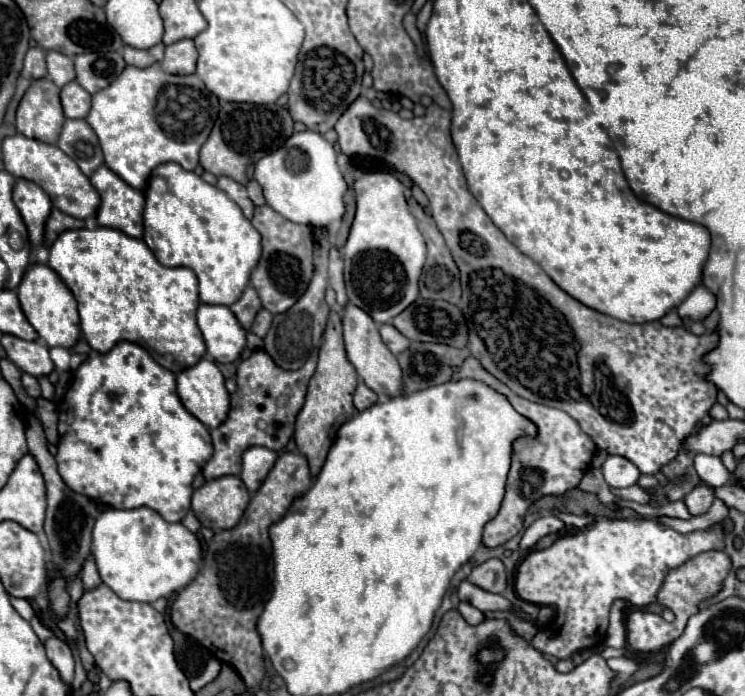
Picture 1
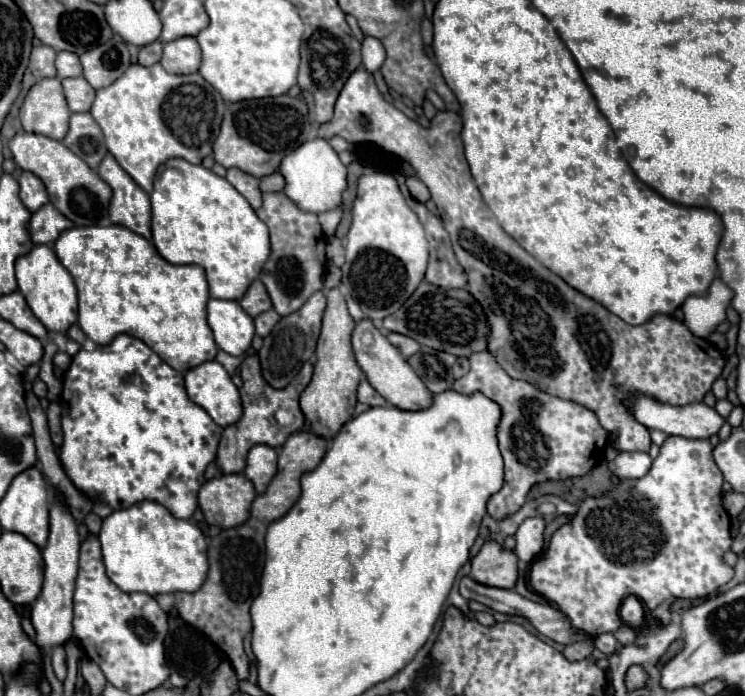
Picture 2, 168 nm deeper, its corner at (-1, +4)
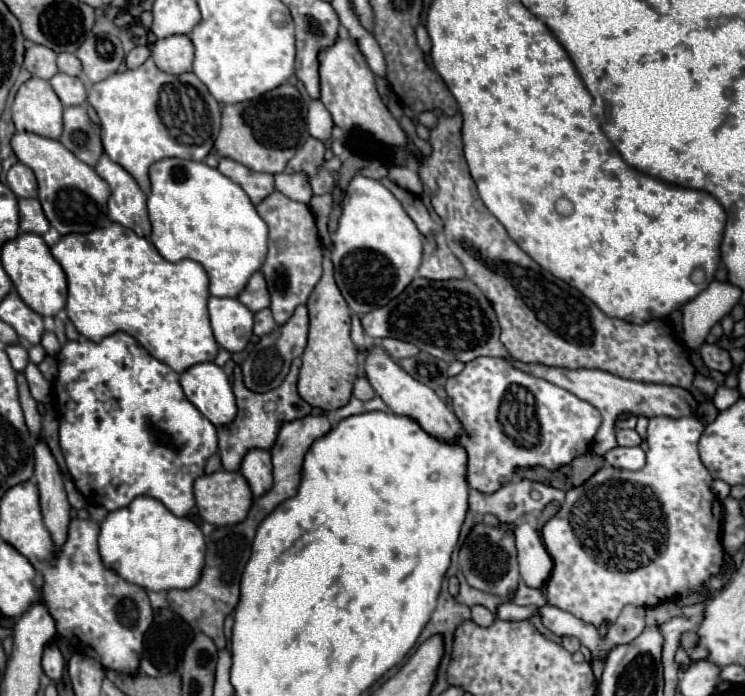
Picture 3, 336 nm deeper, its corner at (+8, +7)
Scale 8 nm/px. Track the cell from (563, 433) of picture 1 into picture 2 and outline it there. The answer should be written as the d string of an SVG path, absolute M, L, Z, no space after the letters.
M489 351L475 353L469 357L469 361L471 361L471 371L467 375L463 375L461 379L457 379L453 389L457 393L463 393L463 395L471 395L475 391L481 391L485 397L493 399L501 407L501 413L503 413L499 419L499 425L497 425L497 441L499 441L499 449L501 449L501 455L505 461L505 483L487 501L487 511L491 517L503 519L503 517L515 513L525 503L525 497L535 483L547 481L547 479L581 477L601 461L601 453L605 453L609 433L599 425L599 419L593 411L589 411L587 407L583 407L579 403L565 401L565 399L559 399L555 395L543 393L527 381L509 377L501 369L501 365L493 359L493 355Z

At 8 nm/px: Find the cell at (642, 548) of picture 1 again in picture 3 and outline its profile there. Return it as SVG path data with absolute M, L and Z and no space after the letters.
M690 416L690 418L680 418L680 420L668 420L668 418L652 418L648 422L648 450L646 450L646 466L642 470L636 470L636 472L626 472L626 470L620 470L620 468L612 468L612 466L604 466L600 468L588 482L584 482L582 486L578 488L572 488L566 492L566 500L560 508L560 512L550 518L544 528L542 528L542 542L554 562L554 568L550 572L550 578L546 582L546 596L548 596L548 602L556 608L562 608L566 612L570 612L572 616L580 618L582 622L586 624L592 624L596 628L600 628L602 624L606 626L612 626L620 614L620 610L626 606L626 604L632 604L632 606L656 606L656 604L662 604L662 602L670 602L686 592L692 592L696 590L698 586L702 586L710 576L718 574L722 564L724 564L724 552L722 552L722 544L720 544L720 516L722 516L722 504L720 500L712 494L710 490L710 482L712 482L712 476L708 474L706 466L702 464L700 460L700 454L698 454L698 440L704 432L704 426L698 418Z

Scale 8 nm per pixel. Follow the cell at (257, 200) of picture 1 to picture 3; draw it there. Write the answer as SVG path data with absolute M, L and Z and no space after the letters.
M304 172L274 174L274 186L276 186L278 192L286 194L290 200L296 200L296 202L308 204L310 198L312 198L312 188L310 188Z

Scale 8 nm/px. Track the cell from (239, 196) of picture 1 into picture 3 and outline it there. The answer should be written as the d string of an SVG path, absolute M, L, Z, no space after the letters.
M220 158L220 166L218 170L230 178L232 182L236 182L252 200L252 204L258 204L260 200L264 200L268 194L274 192L274 184L272 184L272 174L262 174L262 172L254 172L234 160L228 158Z

